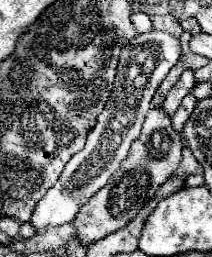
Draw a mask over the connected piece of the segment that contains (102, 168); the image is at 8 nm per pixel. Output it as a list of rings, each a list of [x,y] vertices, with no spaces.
[[[164,31],[142,33],[122,47],[118,73],[114,79],[114,89],[108,97],[106,107],[98,115],[94,129],[88,133],[86,147],[80,153],[70,157],[56,185],[50,187],[48,193],[34,207],[34,213],[30,219],[34,235],[40,235],[48,231],[50,227],[60,227],[70,223],[74,215],[78,213],[78,209],[84,203],[88,203],[90,197],[108,183],[112,173],[118,171],[120,163],[126,159],[130,151],[130,145],[140,137],[146,113],[152,109],[150,101],[154,97],[154,91],[158,89],[166,73],[176,65],[180,55],[182,51],[180,51],[178,39]]]

